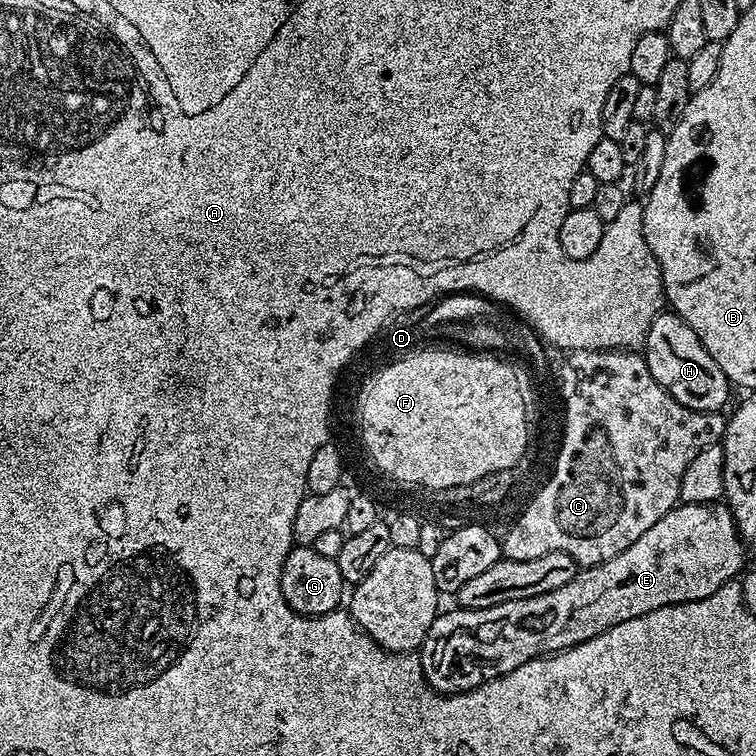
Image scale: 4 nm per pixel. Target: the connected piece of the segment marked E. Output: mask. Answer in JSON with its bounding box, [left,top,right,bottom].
[418,502,746,696]

